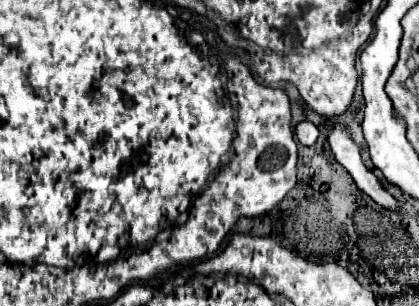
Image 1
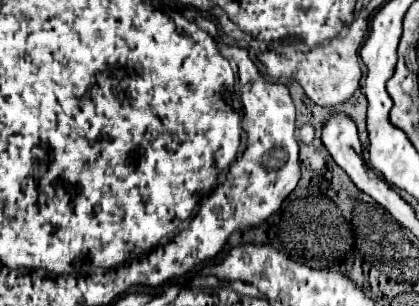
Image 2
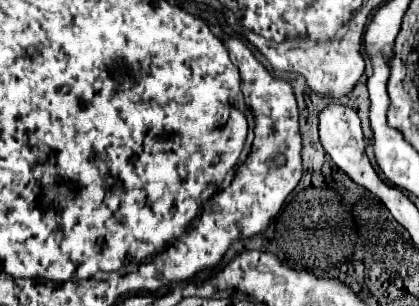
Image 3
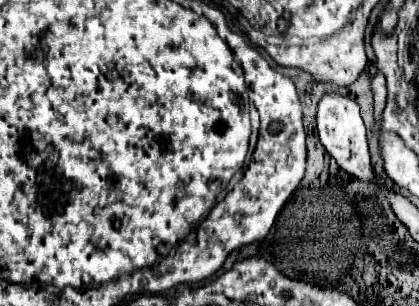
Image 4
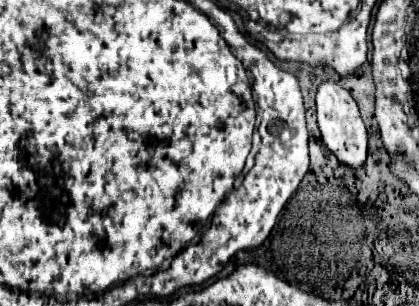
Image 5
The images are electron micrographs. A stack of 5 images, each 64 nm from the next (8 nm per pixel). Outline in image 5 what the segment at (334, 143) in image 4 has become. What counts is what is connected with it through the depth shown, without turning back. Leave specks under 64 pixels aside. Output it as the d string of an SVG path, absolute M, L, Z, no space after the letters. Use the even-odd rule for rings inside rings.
M334 82L320 84L318 94L316 94L316 106L318 106L318 128L322 134L322 142L326 148L346 166L358 170L364 166L366 156L368 156L368 132L366 126L360 118L358 104L350 96L348 90L340 88Z

